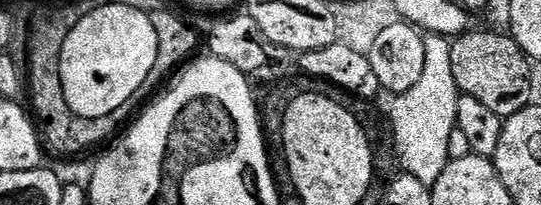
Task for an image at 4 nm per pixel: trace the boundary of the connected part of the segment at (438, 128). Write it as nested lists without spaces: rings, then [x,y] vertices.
[[[427,36],[424,40],[424,72],[412,91],[404,91],[393,98],[394,106],[388,113],[388,125],[394,128],[394,145],[398,148],[401,168],[420,183],[433,187],[440,179],[444,167],[451,160],[448,138],[456,128],[456,107],[460,94],[456,78],[452,76],[450,41],[444,37]]]

